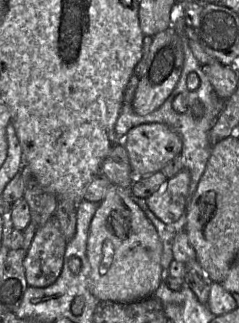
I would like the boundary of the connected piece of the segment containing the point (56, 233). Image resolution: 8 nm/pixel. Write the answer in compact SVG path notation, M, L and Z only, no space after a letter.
M56 216L37 229L23 262L29 286L48 287L58 279L63 269L66 246L67 241Z

